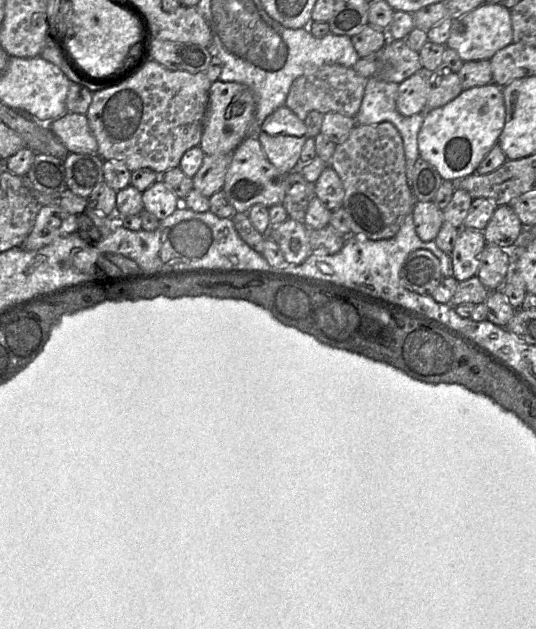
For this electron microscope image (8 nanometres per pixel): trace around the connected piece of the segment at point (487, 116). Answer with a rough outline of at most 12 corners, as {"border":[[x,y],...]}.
{"border":[[502,87],[427,110],[420,157],[443,180],[476,173],[497,144]]}

